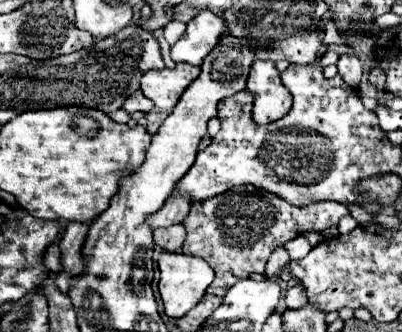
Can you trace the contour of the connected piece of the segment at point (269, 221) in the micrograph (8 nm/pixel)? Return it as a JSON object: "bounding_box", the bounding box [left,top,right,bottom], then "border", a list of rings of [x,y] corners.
{"bounding_box":[181,184,349,296],"border":[[[247,184],[223,192],[213,200],[191,204],[189,214],[181,222],[187,230],[183,252],[201,256],[215,270],[215,280],[207,288],[207,294],[225,296],[237,280],[245,280],[253,272],[263,274],[265,264],[277,246],[283,246],[305,232],[323,232],[333,228],[347,214],[349,208],[339,202],[315,202],[305,208],[297,208],[271,192]]]}

